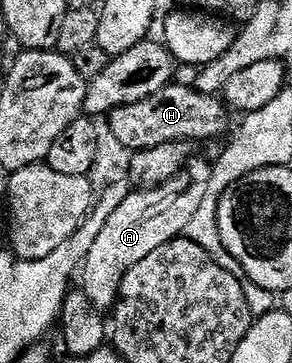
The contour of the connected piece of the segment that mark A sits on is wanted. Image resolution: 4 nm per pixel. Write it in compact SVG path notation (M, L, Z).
M189 160L166 183L134 191L119 205L118 211L106 219L106 227L102 227L102 232L94 242L94 247L90 247L90 255L86 255L82 266L82 288L94 308L111 310L120 298L120 284L126 271L130 271L134 263L142 263L150 251L184 234L186 225L201 206L209 189L212 166L208 161L196 160Z

